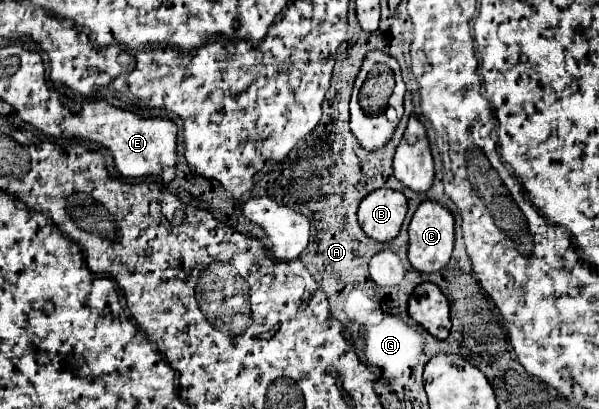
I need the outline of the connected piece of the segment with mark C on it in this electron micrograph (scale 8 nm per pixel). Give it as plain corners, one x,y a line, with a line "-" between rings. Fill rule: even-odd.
434,200
422,202
410,222
410,248
408,248
410,264
416,270
426,272
426,274
440,272
446,266
446,262
450,260
452,248
454,248
454,216
452,216
452,212

